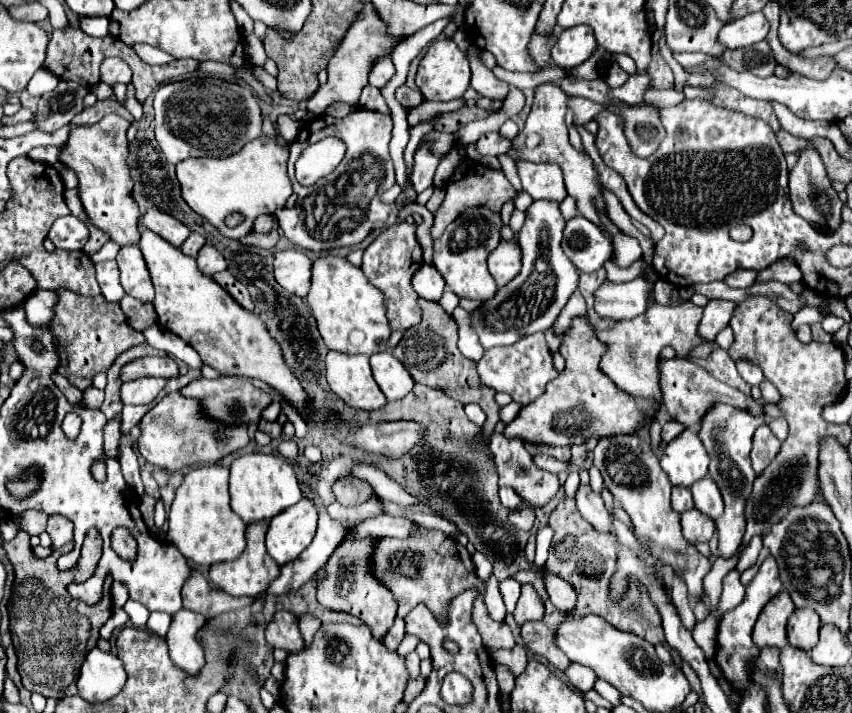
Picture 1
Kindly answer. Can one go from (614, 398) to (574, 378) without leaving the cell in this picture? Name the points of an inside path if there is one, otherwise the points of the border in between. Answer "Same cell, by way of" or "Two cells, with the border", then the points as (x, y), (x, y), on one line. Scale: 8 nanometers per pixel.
Same cell, by way of (598, 408)

